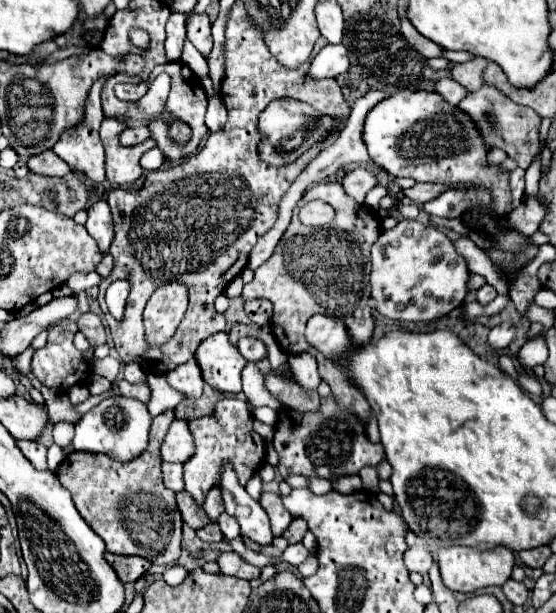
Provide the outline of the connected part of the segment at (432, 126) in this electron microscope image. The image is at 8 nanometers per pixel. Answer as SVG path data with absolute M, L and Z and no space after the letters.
M401 90L385 100L381 100L377 106L373 106L365 118L363 124L363 140L367 146L367 152L371 160L385 168L395 178L409 176L415 182L439 182L439 184L455 184L455 182L473 182L483 190L497 192L497 208L505 210L505 200L509 200L509 174L501 174L497 166L487 166L485 156L487 148L481 148L481 136L477 136L477 130L473 128L473 122L465 112L461 112L457 106L445 104L441 96L435 92L409 92Z

